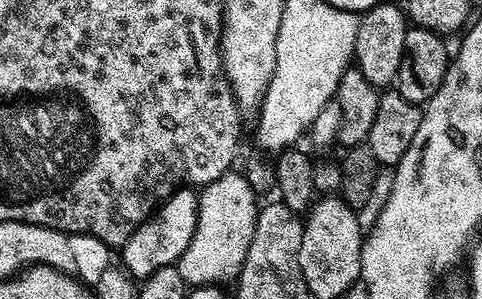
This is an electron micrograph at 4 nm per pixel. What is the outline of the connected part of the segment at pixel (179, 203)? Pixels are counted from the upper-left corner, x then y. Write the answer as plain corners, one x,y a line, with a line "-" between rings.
180,186
159,205
147,220
141,222
130,234
130,238
122,245
124,252
123,267
129,276
143,282
154,270
162,270
175,265
176,261
190,246
200,217
200,197
191,187

